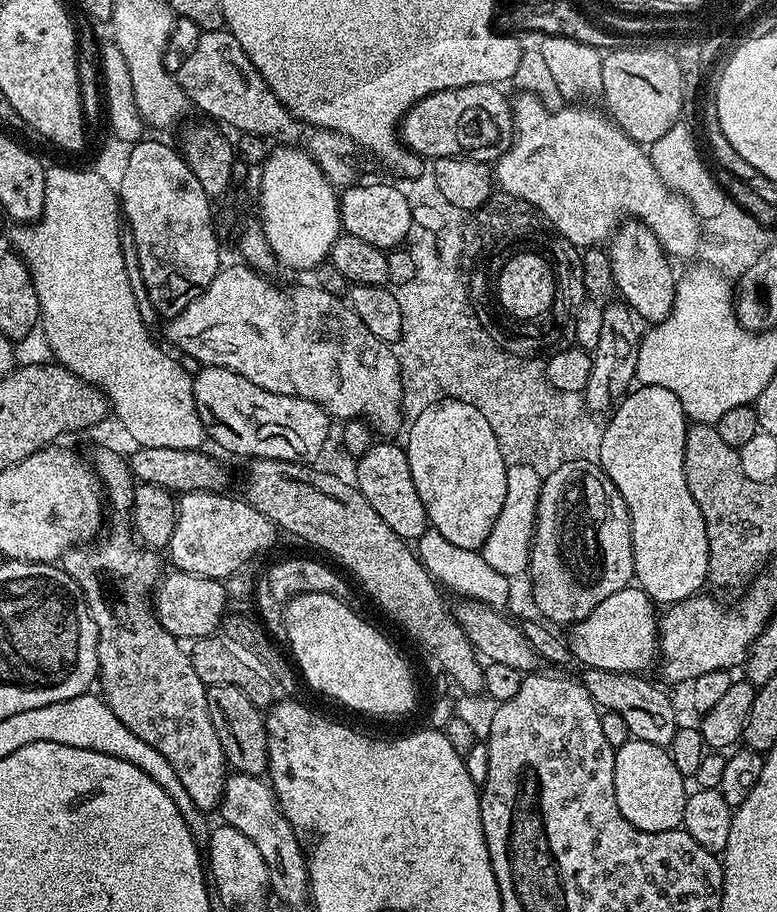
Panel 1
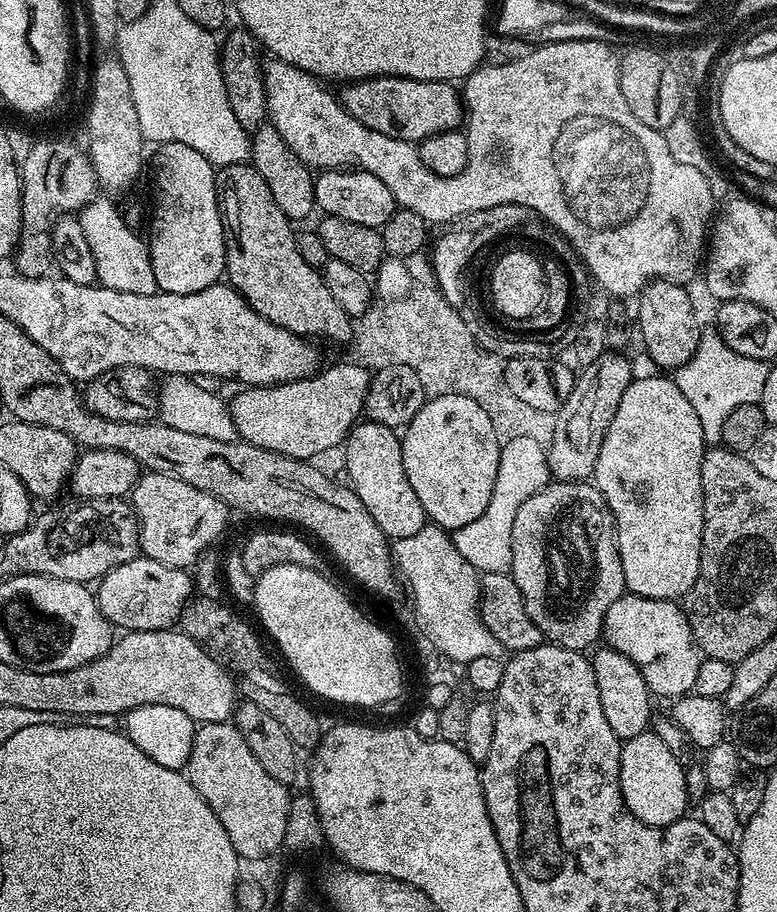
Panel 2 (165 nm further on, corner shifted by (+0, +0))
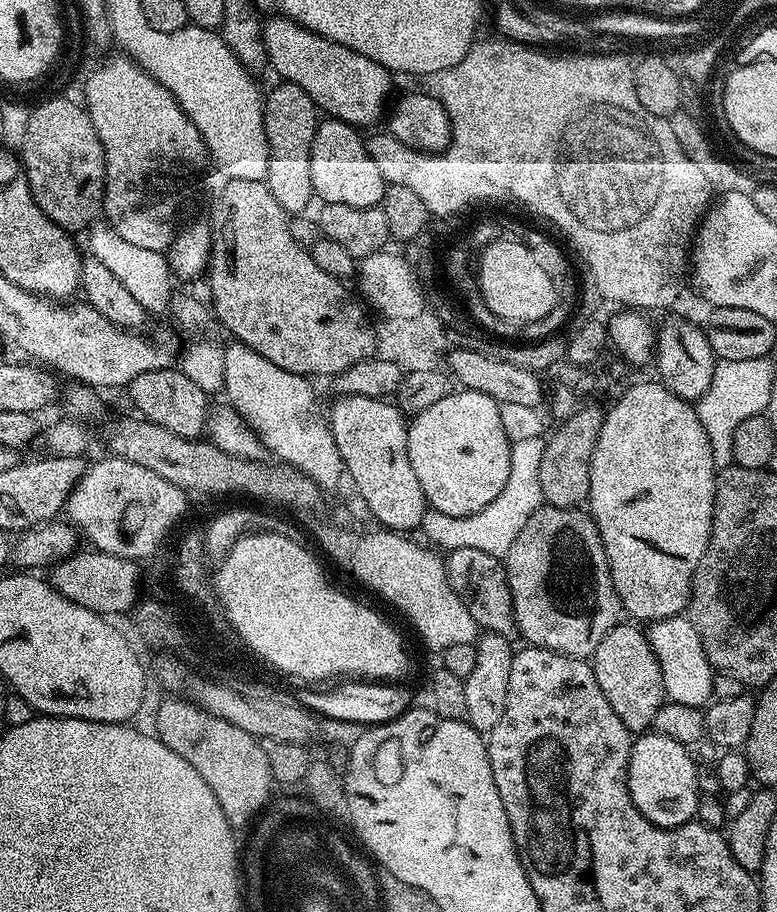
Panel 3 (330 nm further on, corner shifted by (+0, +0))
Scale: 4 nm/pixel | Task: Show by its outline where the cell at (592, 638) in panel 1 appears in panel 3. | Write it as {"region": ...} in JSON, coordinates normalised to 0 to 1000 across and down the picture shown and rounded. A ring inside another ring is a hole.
{"region":[[[884,674],[838,681],[833,685],[831,696],[842,713],[842,721],[847,721],[847,730],[852,735],[856,764],[878,774],[905,777],[918,766],[919,734],[909,721],[909,713],[903,713],[903,700],[898,700],[898,691],[893,691]]]}

